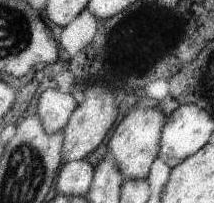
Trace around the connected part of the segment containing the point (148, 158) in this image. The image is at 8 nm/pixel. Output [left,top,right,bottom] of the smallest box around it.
[106,109,166,181]

